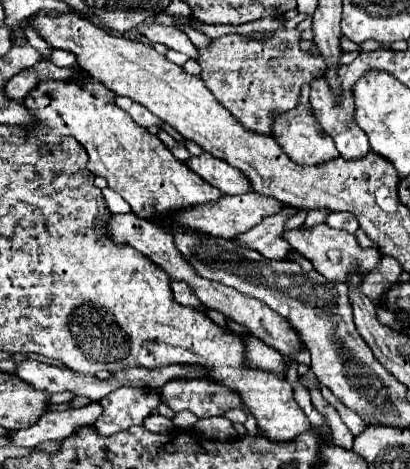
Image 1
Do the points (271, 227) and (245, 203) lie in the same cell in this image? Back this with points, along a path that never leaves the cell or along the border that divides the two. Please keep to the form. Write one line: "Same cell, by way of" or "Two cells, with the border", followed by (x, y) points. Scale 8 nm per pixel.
Two cells, with the border (231, 239), (238, 237), (244, 232), (248, 232), (254, 226), (260, 225), (264, 218), (280, 213), (280, 210), (283, 210), (286, 206)

